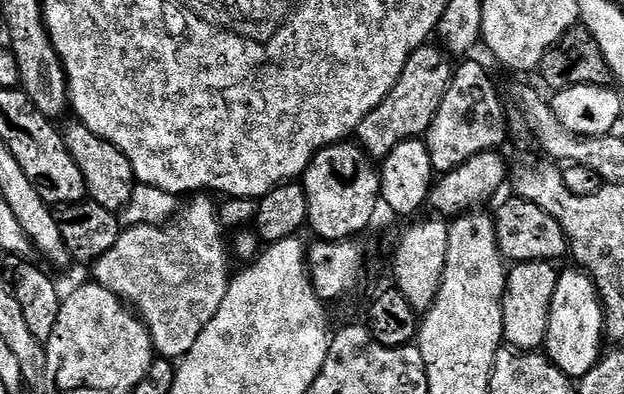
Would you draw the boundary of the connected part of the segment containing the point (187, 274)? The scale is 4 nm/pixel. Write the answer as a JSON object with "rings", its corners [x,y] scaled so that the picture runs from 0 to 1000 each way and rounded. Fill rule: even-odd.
{"rings":[[[319,490],[311,497],[313,505],[300,528],[292,528],[290,543],[279,561],[263,566],[261,574],[248,574],[245,569],[221,569],[216,576],[207,576],[192,584],[184,602],[184,619],[173,637],[151,660],[152,698],[151,716],[167,726],[186,749],[197,769],[213,782],[215,797],[228,812],[231,827],[236,830],[237,845],[242,850],[247,888],[253,893],[260,909],[285,916],[303,896],[303,886],[309,886],[309,876],[316,876],[325,858],[325,838],[335,825],[335,815],[341,815],[341,805],[353,782],[354,764],[361,759],[364,741],[364,721],[367,716],[367,695],[364,698],[364,637],[367,647],[367,627],[357,619],[357,576],[351,569],[351,536],[345,528],[345,515],[337,492]],[[213,662],[252,662],[252,688],[255,703],[261,703],[261,693],[277,688],[277,728],[271,734],[255,734],[261,744],[274,739],[271,749],[271,774],[264,769],[268,759],[258,754],[252,759],[252,779],[245,774],[245,789],[252,799],[239,799],[232,789],[232,779],[226,779],[223,764],[213,754],[213,698],[220,688],[213,688]]]}

